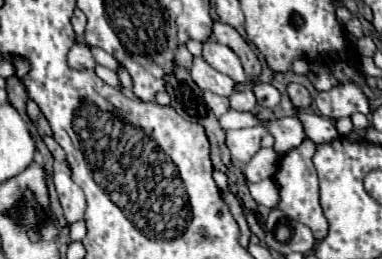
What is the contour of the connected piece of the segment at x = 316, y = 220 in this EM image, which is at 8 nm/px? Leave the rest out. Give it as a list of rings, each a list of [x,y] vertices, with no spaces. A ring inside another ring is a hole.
[[[305,138],[301,142],[301,146],[289,150],[283,154],[283,158],[279,160],[277,164],[277,172],[275,172],[275,182],[277,182],[277,188],[279,188],[279,210],[285,212],[287,216],[291,216],[293,220],[299,220],[303,222],[305,226],[311,228],[313,236],[317,242],[321,242],[325,238],[325,234],[329,232],[329,226],[327,226],[327,218],[321,210],[321,204],[319,204],[319,182],[317,182],[317,172],[313,168],[313,154],[315,154],[315,148],[317,144],[311,140],[311,138]]]

